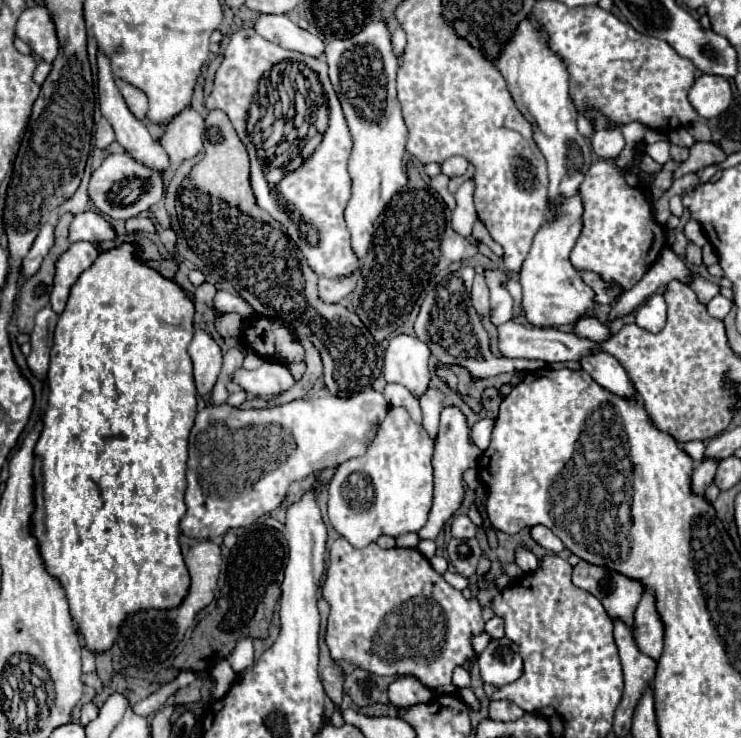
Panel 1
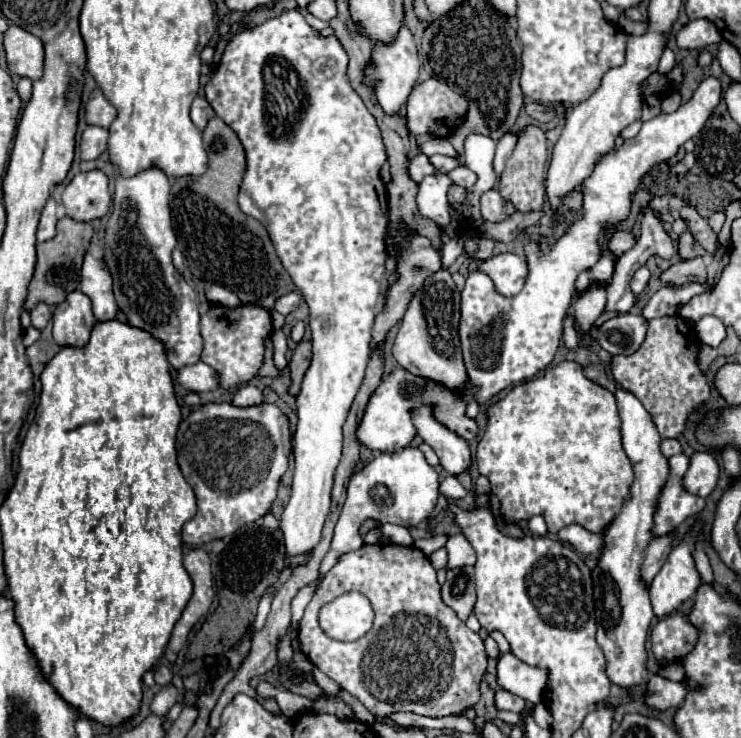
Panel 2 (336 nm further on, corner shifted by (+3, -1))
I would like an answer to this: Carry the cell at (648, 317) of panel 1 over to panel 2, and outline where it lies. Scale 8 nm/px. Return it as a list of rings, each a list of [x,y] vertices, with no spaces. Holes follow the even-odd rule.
[[[686,284],[686,286],[662,286],[646,304],[642,310],[642,316],[646,320],[662,318],[662,316],[674,316],[680,312],[680,306],[684,306],[692,296],[706,292],[706,284]]]

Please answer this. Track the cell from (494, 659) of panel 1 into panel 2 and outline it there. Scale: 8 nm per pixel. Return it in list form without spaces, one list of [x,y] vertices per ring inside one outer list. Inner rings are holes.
[[[502,654],[498,658],[498,684],[526,702],[538,704],[546,688],[546,670],[530,666],[514,654]]]

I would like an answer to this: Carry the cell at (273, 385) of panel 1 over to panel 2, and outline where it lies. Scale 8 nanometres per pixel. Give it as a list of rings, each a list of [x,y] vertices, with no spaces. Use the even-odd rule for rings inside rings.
[[[196,362],[192,366],[178,368],[176,378],[182,388],[186,388],[190,392],[198,392],[198,394],[208,392],[208,390],[216,390],[220,386],[216,372],[204,362]]]

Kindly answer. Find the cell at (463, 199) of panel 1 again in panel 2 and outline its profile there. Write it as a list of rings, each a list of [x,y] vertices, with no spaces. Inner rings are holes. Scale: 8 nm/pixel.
[[[508,132],[506,136],[502,136],[502,138],[498,140],[496,158],[494,158],[494,170],[496,170],[496,176],[500,176],[500,174],[502,174],[502,170],[504,170],[504,162],[506,162],[506,160],[508,160],[508,156],[512,154],[512,150],[514,150],[516,142],[518,142],[518,136],[516,136],[516,134],[512,134],[512,132]]]

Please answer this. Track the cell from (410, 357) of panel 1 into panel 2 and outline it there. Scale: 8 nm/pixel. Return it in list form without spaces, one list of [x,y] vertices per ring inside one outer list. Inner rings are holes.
[[[422,406],[414,412],[414,426],[418,428],[418,436],[438,454],[442,468],[450,476],[460,476],[470,468],[472,456],[468,442],[456,432],[450,432],[446,426],[442,426],[432,416],[430,406]]]

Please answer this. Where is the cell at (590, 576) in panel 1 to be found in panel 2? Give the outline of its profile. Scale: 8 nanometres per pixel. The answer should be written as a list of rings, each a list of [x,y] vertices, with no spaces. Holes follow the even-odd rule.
[[[624,390],[616,392],[618,412],[622,418],[622,444],[632,460],[636,480],[632,484],[630,496],[624,500],[624,508],[620,516],[616,516],[606,532],[606,548],[598,558],[598,566],[592,570],[594,582],[594,600],[596,600],[596,622],[598,632],[596,640],[606,656],[606,674],[608,678],[622,686],[632,688],[638,684],[646,684],[650,696],[646,696],[646,704],[658,710],[678,708],[686,694],[700,690],[700,684],[684,684],[670,682],[662,676],[652,676],[646,672],[646,636],[648,626],[654,616],[652,604],[648,598],[648,590],[640,580],[640,564],[644,560],[644,548],[652,540],[652,516],[656,508],[656,498],[660,488],[668,476],[668,460],[660,454],[660,436],[656,426],[652,424],[650,414],[644,410],[642,402]]]

